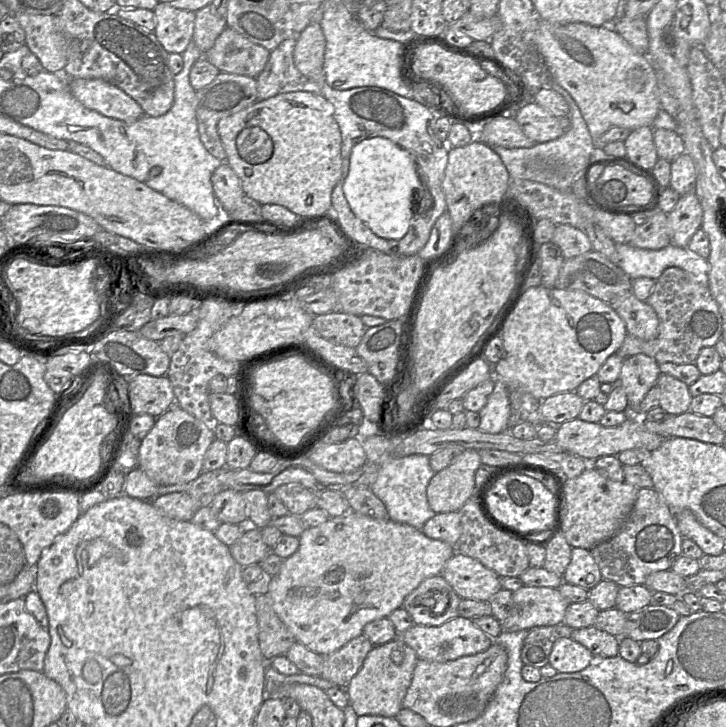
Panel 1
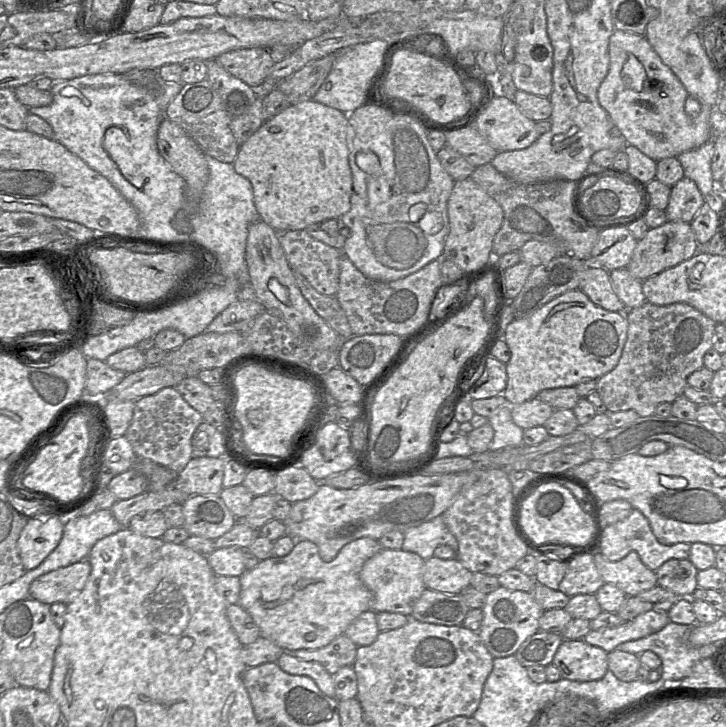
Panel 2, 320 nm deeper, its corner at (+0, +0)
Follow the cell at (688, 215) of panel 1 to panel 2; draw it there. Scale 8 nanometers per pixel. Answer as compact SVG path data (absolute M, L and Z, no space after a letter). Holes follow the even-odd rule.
M667 221L663 225L650 228L646 235L638 240L627 269L631 275L644 281L668 268L693 257L699 251L691 224L687 222Z

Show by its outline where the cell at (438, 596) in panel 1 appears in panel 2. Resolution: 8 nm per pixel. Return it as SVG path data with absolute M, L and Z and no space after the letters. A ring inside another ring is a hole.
M383 548L369 558L360 571L360 579L373 595L374 612L392 612L411 616L414 602L425 591L425 560L410 551Z

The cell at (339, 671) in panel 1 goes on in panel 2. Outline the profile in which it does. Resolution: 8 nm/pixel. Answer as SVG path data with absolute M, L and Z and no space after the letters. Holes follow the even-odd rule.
M342 634L323 648L301 649L289 653L299 660L320 663L328 673L334 675L344 666L353 667L357 648L358 646L354 642Z

